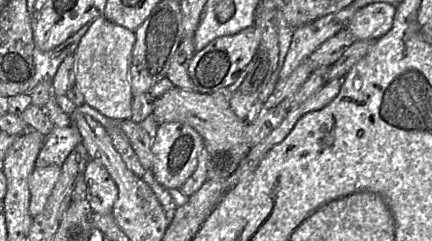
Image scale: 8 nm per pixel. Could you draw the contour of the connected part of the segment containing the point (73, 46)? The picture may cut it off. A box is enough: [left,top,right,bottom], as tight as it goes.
[31,21,92,88]

